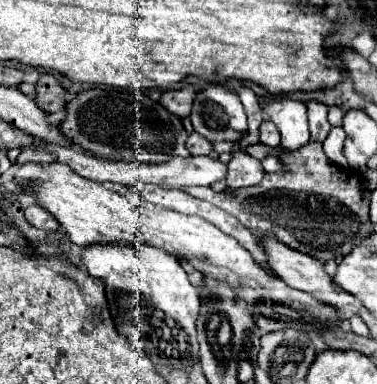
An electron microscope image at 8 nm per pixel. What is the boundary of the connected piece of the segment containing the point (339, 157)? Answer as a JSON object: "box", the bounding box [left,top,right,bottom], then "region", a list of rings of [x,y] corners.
{"box":[323,126,349,170],"region":[[[333,126],[331,132],[329,132],[329,136],[323,142],[323,150],[325,150],[327,158],[335,166],[347,170],[349,164],[347,164],[347,158],[343,156],[343,142],[345,142],[345,130],[343,130],[343,126]]]}

